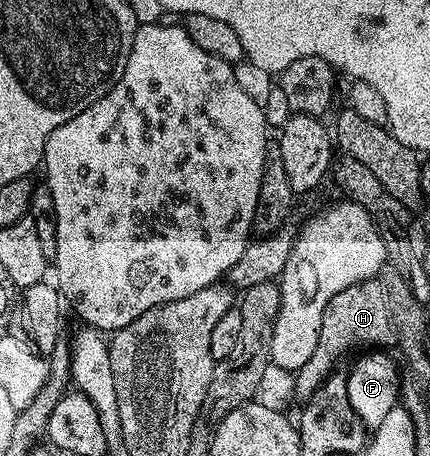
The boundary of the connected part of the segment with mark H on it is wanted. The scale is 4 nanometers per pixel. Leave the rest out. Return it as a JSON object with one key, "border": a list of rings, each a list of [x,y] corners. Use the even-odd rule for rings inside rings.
{"border":[[[377,278],[365,279],[356,285],[348,285],[348,289],[340,289],[332,301],[324,309],[324,317],[320,321],[320,338],[316,341],[316,349],[312,357],[296,372],[294,378],[295,400],[308,401],[318,394],[322,383],[339,366],[338,362],[349,351],[360,349],[390,349],[395,346],[394,327],[390,324],[388,301],[384,297],[384,289]]]}

